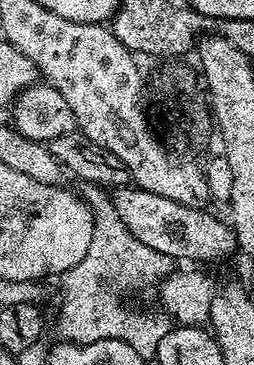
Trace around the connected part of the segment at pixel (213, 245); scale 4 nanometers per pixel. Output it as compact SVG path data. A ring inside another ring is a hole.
M135 185L120 187L111 192L112 204L118 212L118 217L126 229L141 241L142 245L147 245L150 249L155 249L158 253L165 253L174 261L186 259L188 261L216 261L224 259L237 250L235 232L224 220L220 221L216 216L206 213L203 208L184 206L180 202L172 201L168 197L161 197L149 190L142 190Z

